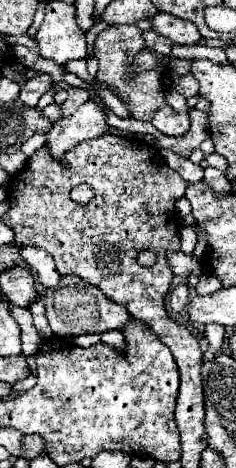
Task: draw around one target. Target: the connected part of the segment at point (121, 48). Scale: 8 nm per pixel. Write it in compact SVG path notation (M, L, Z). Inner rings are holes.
M108 26L104 32L98 34L96 44L94 44L94 56L98 58L97 79L118 91L120 100L126 102L128 114L136 120L152 120L154 114L166 104L166 92L168 92L164 84L164 72L156 68L140 70L134 67L134 72L127 72L127 68L134 66L134 56L144 48L148 46L138 26Z

